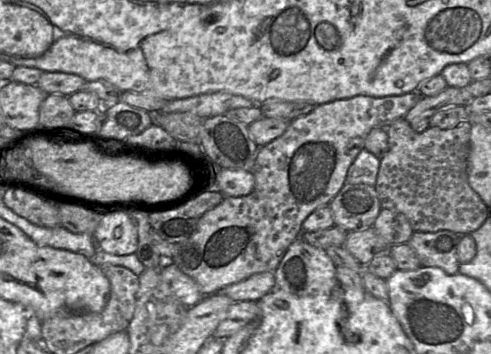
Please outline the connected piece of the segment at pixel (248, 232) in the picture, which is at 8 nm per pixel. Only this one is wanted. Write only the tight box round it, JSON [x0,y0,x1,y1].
[171,91,423,296]

